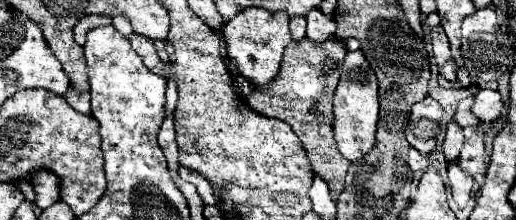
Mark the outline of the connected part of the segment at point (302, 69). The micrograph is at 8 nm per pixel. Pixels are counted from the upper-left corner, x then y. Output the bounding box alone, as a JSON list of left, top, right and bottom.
[246,37,350,201]

